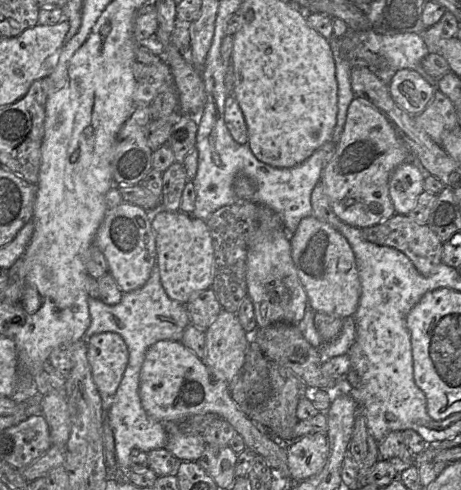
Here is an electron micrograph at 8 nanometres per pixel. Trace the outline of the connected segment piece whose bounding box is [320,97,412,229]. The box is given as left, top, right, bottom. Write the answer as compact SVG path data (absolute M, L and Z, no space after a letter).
M355 97L347 110L346 122L337 151L321 174L321 182L336 216L344 223L357 228L376 225L392 217L396 212L389 195L389 179L394 169L403 162L411 162L412 153L398 137L389 120L364 98Z

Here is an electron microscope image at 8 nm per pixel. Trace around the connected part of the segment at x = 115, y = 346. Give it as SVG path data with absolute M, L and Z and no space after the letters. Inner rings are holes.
M102 332L87 340L87 358L93 381L105 401L116 393L128 363L128 348L115 332Z

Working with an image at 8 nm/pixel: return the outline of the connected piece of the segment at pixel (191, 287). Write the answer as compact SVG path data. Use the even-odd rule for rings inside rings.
M158 209L151 212L151 226L156 239L156 265L166 294L186 304L196 293L211 288L214 277L214 250L206 221L177 211Z

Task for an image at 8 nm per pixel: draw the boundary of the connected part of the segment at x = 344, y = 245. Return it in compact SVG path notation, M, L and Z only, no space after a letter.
M313 215L303 218L290 236L291 256L298 277L315 312L341 318L353 315L359 304L361 284L354 252L347 239L330 224Z

